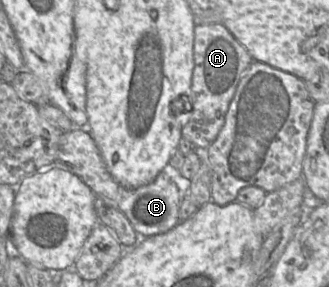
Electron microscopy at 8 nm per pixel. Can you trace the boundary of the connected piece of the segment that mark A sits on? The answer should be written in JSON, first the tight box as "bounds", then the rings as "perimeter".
{"bounds":[182,23,253,149],"perimeter":[[[221,23],[195,26],[193,45],[194,69],[190,89],[192,112],[182,128],[182,137],[191,142],[195,149],[207,149],[218,136],[236,88],[253,59],[247,50]]]}

